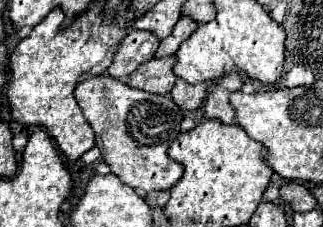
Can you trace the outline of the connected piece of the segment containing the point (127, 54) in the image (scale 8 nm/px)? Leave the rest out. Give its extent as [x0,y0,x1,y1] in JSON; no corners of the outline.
[107,29,159,79]

